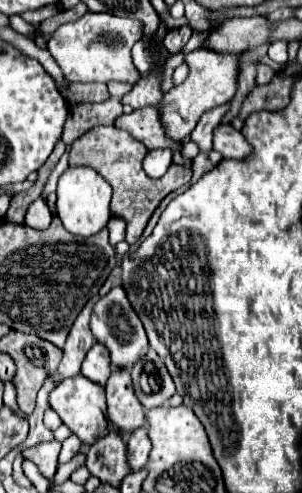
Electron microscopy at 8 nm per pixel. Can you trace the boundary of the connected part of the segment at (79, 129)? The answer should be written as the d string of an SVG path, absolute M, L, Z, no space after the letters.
M113 80L107 86L111 100L107 100L103 104L85 104L85 108L71 108L71 114L65 124L65 132L63 132L63 142L67 146L71 146L77 138L81 138L89 128L93 128L97 124L113 126L115 120L123 114L121 96L125 96L125 92L129 92L131 84Z

